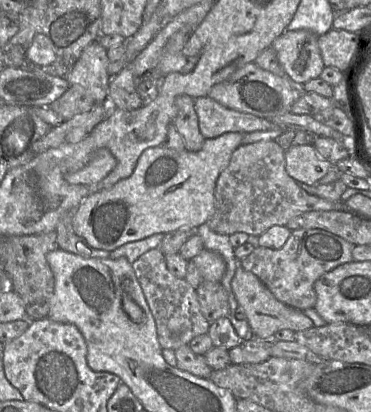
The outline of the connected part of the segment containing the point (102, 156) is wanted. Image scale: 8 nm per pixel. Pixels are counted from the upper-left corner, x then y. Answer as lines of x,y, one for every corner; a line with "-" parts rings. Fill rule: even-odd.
107,148
97,150
80,170
66,174
65,180
74,185
92,185
104,179
117,165
117,160

